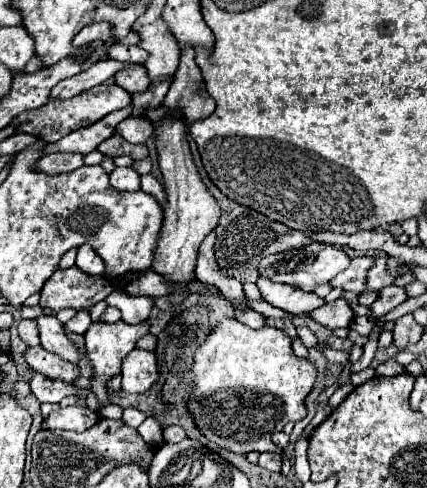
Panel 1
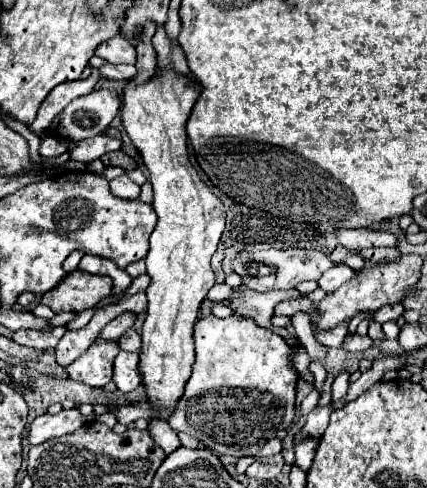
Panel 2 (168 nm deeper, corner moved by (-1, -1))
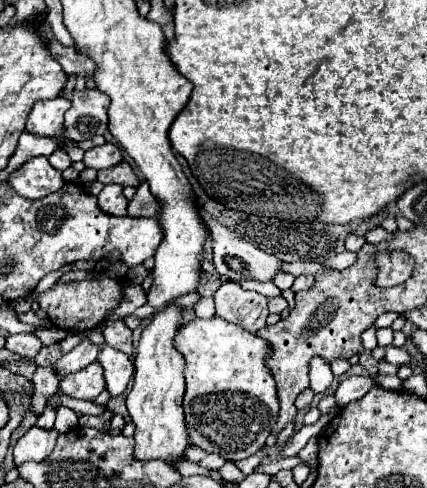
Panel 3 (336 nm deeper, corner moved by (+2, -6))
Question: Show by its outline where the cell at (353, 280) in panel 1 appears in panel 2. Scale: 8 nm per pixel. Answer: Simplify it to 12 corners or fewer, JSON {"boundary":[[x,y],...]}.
{"boundary":[[339,263],[323,273],[319,287],[337,291],[357,275],[349,265]]}

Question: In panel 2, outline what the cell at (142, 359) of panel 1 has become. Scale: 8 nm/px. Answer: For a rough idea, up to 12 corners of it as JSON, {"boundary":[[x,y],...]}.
{"boundary":[[121,351],[115,357],[113,381],[121,393],[137,389],[139,353]]}

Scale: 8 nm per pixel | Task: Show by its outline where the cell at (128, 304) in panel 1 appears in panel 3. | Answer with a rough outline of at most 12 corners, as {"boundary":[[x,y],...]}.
{"boundary":[[88,338],[54,366],[54,374],[84,370],[96,360],[98,346]]}

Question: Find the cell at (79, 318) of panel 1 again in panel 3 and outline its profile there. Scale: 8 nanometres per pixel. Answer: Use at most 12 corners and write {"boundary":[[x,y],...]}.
{"boundary":[[12,334],[6,350],[32,360],[42,348],[34,334]]}

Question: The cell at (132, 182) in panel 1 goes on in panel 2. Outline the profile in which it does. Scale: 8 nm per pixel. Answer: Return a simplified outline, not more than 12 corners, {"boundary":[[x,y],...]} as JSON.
{"boundary":[[127,175],[111,181],[111,193],[121,199],[137,199],[139,185]]}

